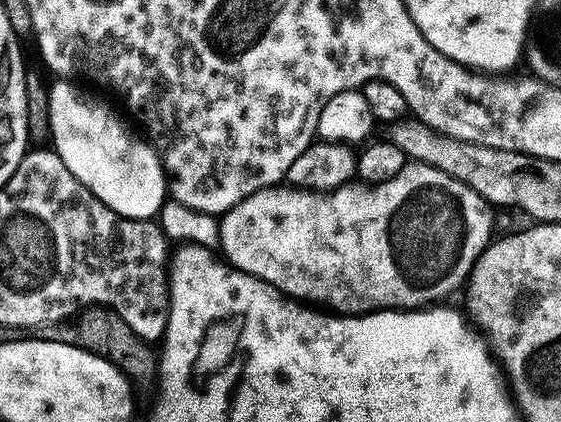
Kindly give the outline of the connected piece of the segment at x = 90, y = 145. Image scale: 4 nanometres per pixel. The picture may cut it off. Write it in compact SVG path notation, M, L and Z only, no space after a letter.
M71 96L60 97L59 107L54 111L55 136L54 151L59 159L77 176L77 180L83 186L88 186L99 199L113 212L117 212L123 218L141 218L151 220L158 215L169 194L169 183L163 172L163 164L155 153L154 146L148 144L142 137L130 138L123 122L115 114L107 110L90 110L87 106L79 106L75 110L75 98Z

